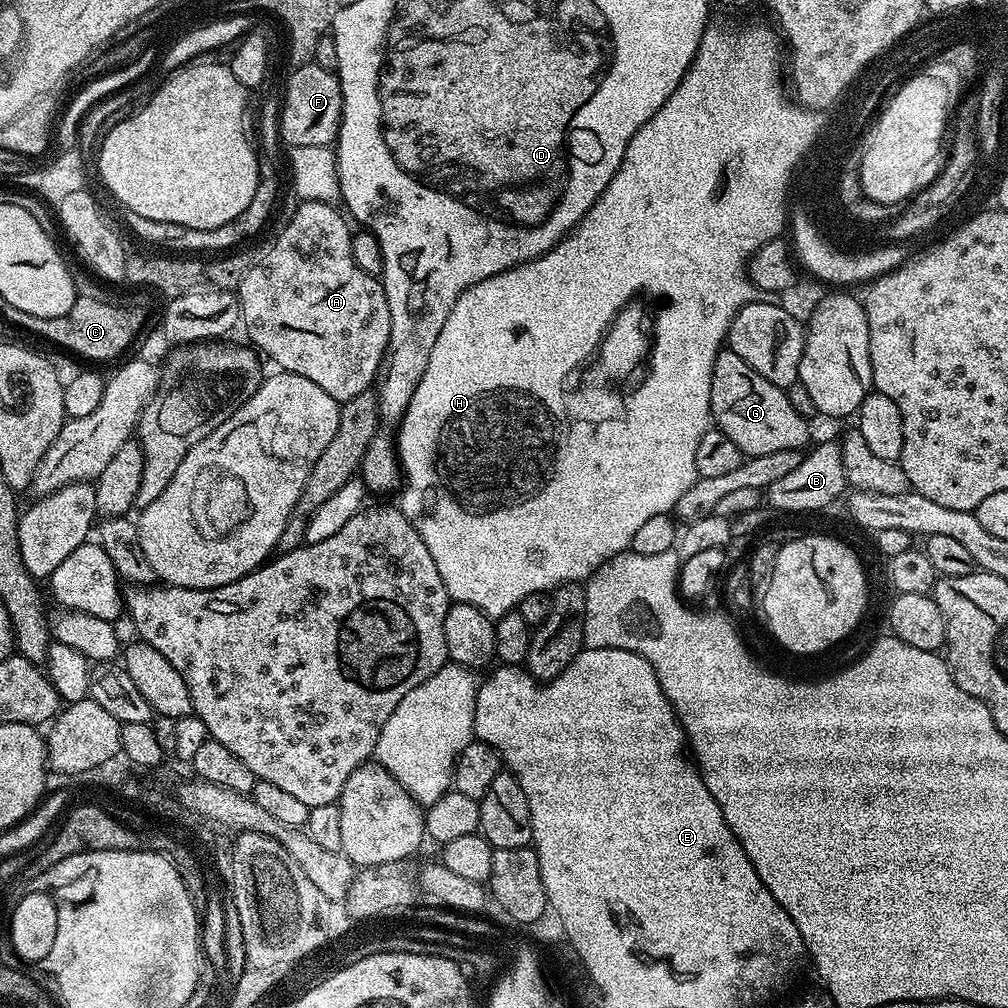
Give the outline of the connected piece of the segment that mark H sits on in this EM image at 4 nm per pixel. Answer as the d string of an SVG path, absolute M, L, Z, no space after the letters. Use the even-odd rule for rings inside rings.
M715 26L705 28L702 42L698 46L692 65L682 78L682 82L678 82L674 94L670 94L670 98L666 98L666 102L657 110L654 118L647 120L638 130L638 134L634 134L634 138L630 138L630 142L626 146L626 154L622 158L614 178L610 178L606 190L602 190L602 194L584 215L584 219L577 222L575 228L546 254L542 254L536 260L529 260L527 264L519 264L516 268L506 270L502 274L494 274L482 282L470 286L456 299L454 310L450 310L450 318L446 318L446 326L442 326L442 334L438 334L438 342L434 342L434 350L430 350L430 362L426 362L426 374L422 374L422 378L414 390L414 398L410 398L410 406L406 406L406 414L400 419L394 432L396 455L400 458L402 469L402 491L399 493L401 496L398 507L404 513L404 517L416 527L422 542L426 542L427 549L430 550L431 557L434 558L435 565L438 567L438 572L442 574L443 585L446 586L451 601L472 605L476 609L482 610L482 614L499 618L508 612L519 609L522 598L526 598L526 594L551 593L562 584L587 581L588 577L593 576L607 560L614 558L620 552L629 551L634 534L650 518L671 513L675 509L678 498L682 498L683 492L690 490L690 486L694 486L694 482L698 478L696 474L698 442L702 442L702 438L708 433L712 419L710 386L714 374L714 358L725 347L728 331L738 310L742 310L742 306L751 304L753 300L757 299L758 290L748 281L746 271L748 259L763 244L780 236L776 228L782 215L783 176L788 168L792 168L791 159L800 157L802 145L808 144L808 140L816 128L816 124L807 114L794 111L792 104L784 104L784 96L778 95L776 65L782 60L782 48L778 43L777 33L771 27L769 28L752 28L749 32L731 32L728 28L715 28ZM639 292L645 292L646 295L653 296L656 300L632 300ZM630 364L636 364L640 368L637 374L630 371Z

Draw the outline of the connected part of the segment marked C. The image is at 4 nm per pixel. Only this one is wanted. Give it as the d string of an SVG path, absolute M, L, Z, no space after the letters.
M77 295L74 306L58 318L38 318L38 314L26 314L18 306L4 304L4 316L12 324L81 356L84 360L112 360L120 356L136 340L140 327L144 324L144 312L140 308L123 308L120 304L107 304L96 296Z

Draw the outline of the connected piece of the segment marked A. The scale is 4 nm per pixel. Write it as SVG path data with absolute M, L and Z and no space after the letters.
M305 200L297 203L297 205L297 208L292 212L292 217L288 220L288 225L277 234L276 241L271 241L268 244L266 254L252 267L250 274L246 274L246 278L242 278L238 289L242 328L248 331L249 338L261 348L259 351L265 357L268 355L276 363L277 369L302 374L302 378L310 378L310 382L322 386L322 390L326 390L326 394L330 394L330 398L343 402L354 398L354 394L369 391L377 383L380 365L384 363L386 346L390 342L390 330L392 329L390 306L384 293L383 283L377 277L366 274L366 270L362 270L362 266L358 266L358 262L354 262L354 254L352 253L353 229L348 228L349 221L346 219L345 213L339 207L336 209L336 206L332 204L323 204L313 200Z

